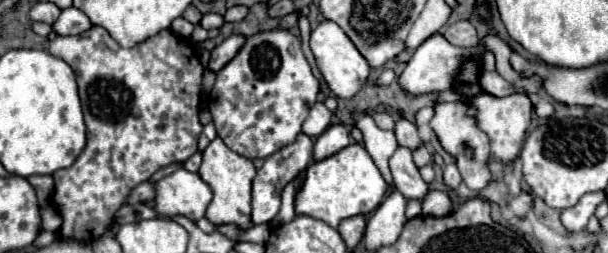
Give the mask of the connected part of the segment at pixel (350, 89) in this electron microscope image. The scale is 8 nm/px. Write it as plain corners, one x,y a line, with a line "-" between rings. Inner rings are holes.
323,20
313,32
311,32
311,52
315,56
317,68
323,74
327,86
331,88
331,92
339,98
351,98
359,92
359,88
367,82
371,68
367,64
367,60
359,54
359,50
355,48
355,44
349,40
349,36
331,20

